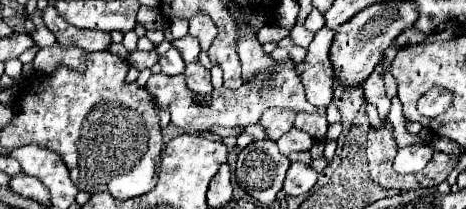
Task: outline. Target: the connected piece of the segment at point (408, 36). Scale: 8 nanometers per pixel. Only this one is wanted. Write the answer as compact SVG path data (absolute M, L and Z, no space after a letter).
M409 27L405 29L399 37L397 37L397 47L405 47L405 45L415 45L415 43L423 43L425 41L425 35L419 33L417 29Z

